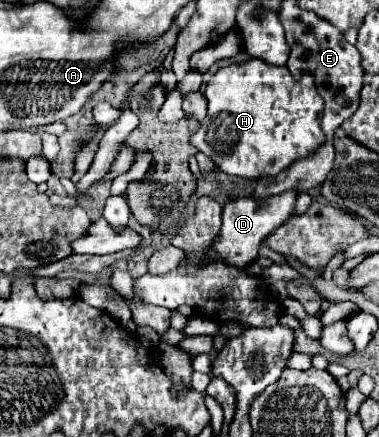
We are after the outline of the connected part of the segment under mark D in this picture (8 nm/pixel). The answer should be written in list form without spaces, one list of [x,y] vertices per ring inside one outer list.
[[[292,190],[284,194],[276,194],[264,202],[256,202],[252,198],[238,198],[238,200],[226,202],[222,212],[222,232],[220,232],[220,238],[212,244],[212,250],[232,266],[238,266],[238,268],[248,266],[258,258],[260,242],[266,238],[266,234],[272,234],[272,230],[276,230],[292,216],[294,204],[296,204],[296,192]]]

